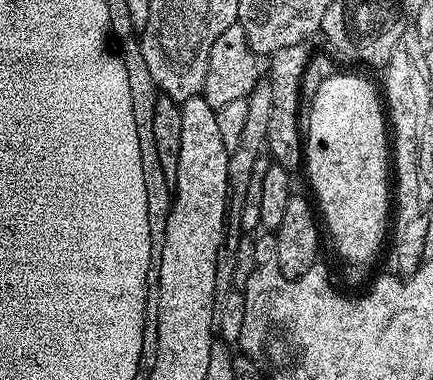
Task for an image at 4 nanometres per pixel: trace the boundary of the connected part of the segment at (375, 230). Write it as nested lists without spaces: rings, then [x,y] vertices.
[[[336,72],[329,77],[324,77],[321,82],[318,82],[318,84],[315,86],[315,89],[312,91],[313,94],[313,103],[309,106],[309,132],[307,128],[307,133],[304,135],[303,138],[303,145],[304,145],[304,169],[307,171],[309,169],[309,182],[311,185],[313,185],[313,194],[315,197],[317,197],[316,205],[319,207],[319,214],[320,217],[323,219],[323,226],[324,229],[327,231],[329,229],[329,234],[331,237],[333,237],[333,246],[335,249],[337,249],[337,254],[341,258],[346,258],[349,262],[354,262],[355,265],[361,266],[364,264],[364,262],[369,262],[372,260],[373,257],[376,256],[377,253],[381,250],[381,245],[386,245],[387,242],[387,231],[390,229],[391,226],[391,138],[390,135],[387,133],[387,114],[386,111],[383,109],[383,98],[382,95],[379,93],[378,87],[377,90],[375,87],[372,86],[371,83],[368,82],[365,78],[360,78],[357,74],[342,74],[342,72]]]

